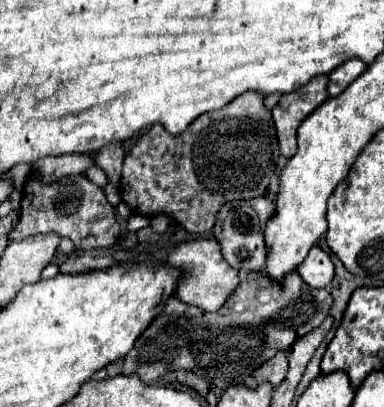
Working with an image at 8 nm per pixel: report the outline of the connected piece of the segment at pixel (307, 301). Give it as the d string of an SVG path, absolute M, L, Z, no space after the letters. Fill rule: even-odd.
M248 272L236 292L226 300L224 308L216 312L204 312L170 296L164 310L152 320L124 358L122 374L136 374L144 384L154 384L168 372L192 370L210 386L226 390L228 386L244 384L244 380L278 350L288 350L298 338L318 328L328 316L330 306L330 292L310 288L298 272L288 274L282 284L268 282L260 272ZM258 284L270 286L268 302L258 300Z

